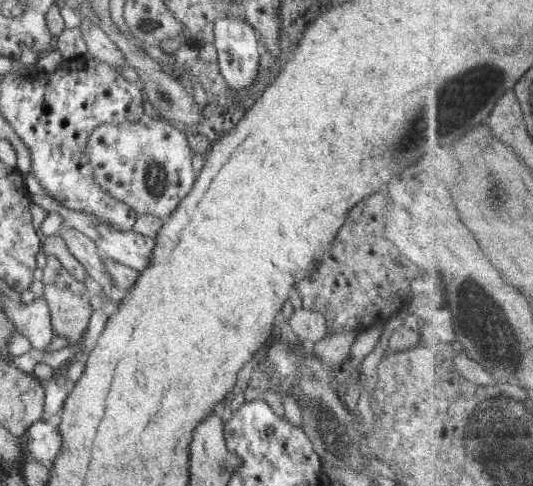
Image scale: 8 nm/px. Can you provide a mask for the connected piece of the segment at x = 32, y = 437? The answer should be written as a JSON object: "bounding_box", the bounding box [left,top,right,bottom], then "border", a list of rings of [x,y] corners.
{"bounding_box":[27,420,63,468],"border":[[[44,420],[34,422],[27,430],[27,448],[49,468],[59,455],[61,441],[63,438],[59,434],[59,428]]]}

